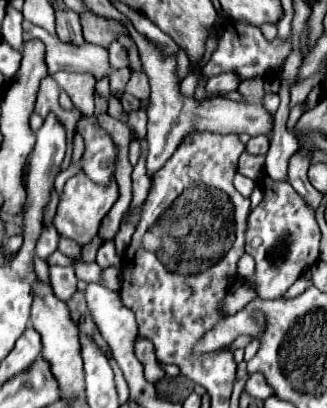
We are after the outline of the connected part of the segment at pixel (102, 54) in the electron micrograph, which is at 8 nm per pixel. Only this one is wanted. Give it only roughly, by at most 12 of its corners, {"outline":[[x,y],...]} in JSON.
{"outline":[[24,20],[24,42],[46,46],[48,72],[110,72],[108,50],[72,46]]}

